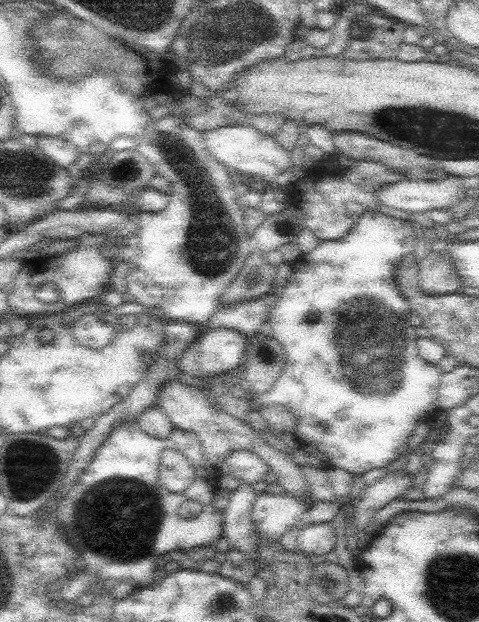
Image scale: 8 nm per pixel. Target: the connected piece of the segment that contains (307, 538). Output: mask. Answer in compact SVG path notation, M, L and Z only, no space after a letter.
M327 522L327 524L305 524L303 530L299 530L299 536L297 536L297 552L305 554L307 558L311 556L325 556L327 552L335 550L335 530L333 526Z

